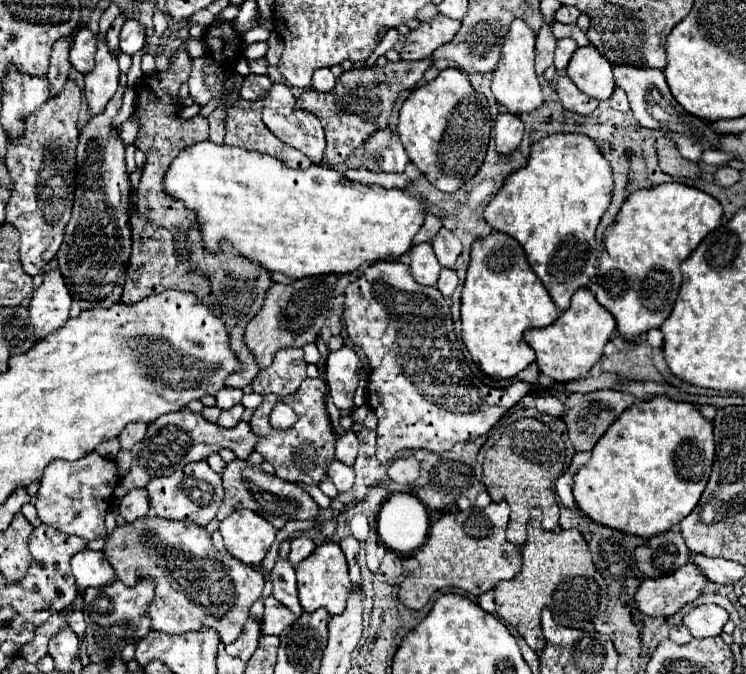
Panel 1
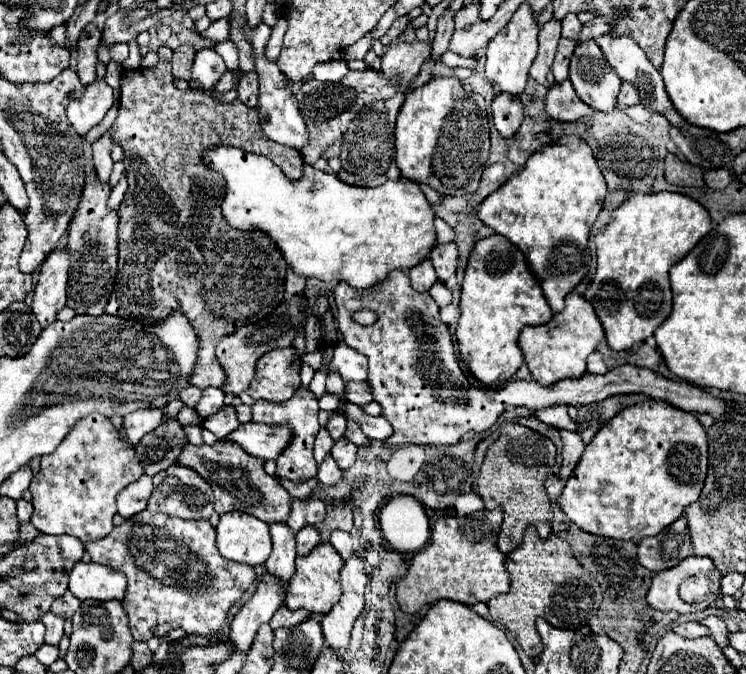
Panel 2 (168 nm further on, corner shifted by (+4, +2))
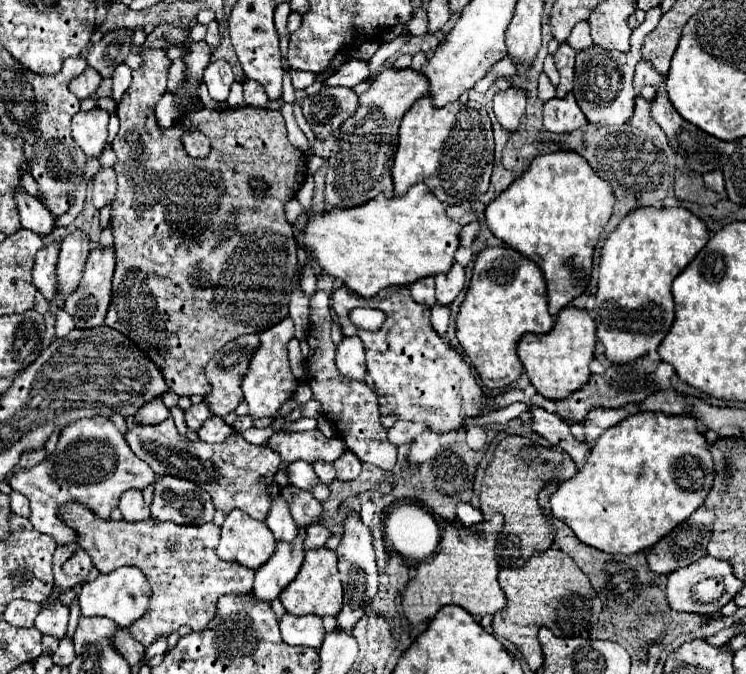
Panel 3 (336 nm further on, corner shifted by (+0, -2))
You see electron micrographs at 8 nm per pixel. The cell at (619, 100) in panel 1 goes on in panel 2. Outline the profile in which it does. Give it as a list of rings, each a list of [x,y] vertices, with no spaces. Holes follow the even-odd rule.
[[[623,82],[621,90],[619,90],[619,96],[617,96],[617,106],[625,108],[625,106],[633,106],[637,102],[639,102],[639,96],[637,96],[637,90],[633,90],[633,84]]]

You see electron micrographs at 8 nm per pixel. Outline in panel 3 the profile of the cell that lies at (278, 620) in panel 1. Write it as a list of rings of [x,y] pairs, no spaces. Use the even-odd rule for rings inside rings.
[[[285,614],[281,618],[281,636],[291,646],[309,646],[319,648],[321,640],[325,638],[323,620],[315,614],[309,616],[291,616]]]

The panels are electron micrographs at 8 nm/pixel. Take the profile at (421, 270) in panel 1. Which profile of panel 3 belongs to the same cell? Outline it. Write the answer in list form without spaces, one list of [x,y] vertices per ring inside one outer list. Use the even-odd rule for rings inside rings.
[[[429,276],[425,280],[417,280],[415,284],[409,284],[409,290],[411,290],[411,298],[417,304],[431,308],[437,302],[435,300],[435,278],[433,276]]]

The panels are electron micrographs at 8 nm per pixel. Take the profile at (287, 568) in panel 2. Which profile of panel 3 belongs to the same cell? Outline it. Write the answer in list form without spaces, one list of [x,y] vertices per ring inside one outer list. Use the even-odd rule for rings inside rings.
[[[271,482],[267,492],[269,492],[269,498],[271,498],[271,508],[269,508],[265,524],[275,534],[277,540],[293,542],[297,532],[299,532],[299,528],[297,528],[297,524],[291,518],[291,512],[289,512],[289,506],[287,506],[285,498],[281,496],[281,488],[277,486],[277,482]]]

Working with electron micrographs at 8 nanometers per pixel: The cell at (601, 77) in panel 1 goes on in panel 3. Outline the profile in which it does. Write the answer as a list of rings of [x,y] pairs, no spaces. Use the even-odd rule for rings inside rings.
[[[651,8],[647,12],[645,22],[633,30],[631,34],[631,48],[629,52],[617,52],[617,50],[603,50],[599,46],[593,46],[589,50],[583,50],[577,54],[575,62],[575,100],[585,114],[589,124],[601,124],[601,126],[621,126],[627,124],[635,110],[635,98],[639,96],[633,88],[633,74],[635,66],[641,60],[641,48],[645,42],[645,36],[653,32],[661,18],[659,8]]]

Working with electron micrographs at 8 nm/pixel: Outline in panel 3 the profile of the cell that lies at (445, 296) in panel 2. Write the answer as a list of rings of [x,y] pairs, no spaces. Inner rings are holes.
[[[435,304],[435,306],[431,308],[431,326],[433,326],[433,330],[435,330],[441,338],[445,338],[445,334],[447,334],[449,314],[451,314],[451,310],[449,310],[449,308],[441,308],[439,304]]]

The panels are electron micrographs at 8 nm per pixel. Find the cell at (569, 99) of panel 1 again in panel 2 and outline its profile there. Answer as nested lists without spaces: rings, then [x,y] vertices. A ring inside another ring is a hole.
[[[569,80],[549,88],[547,100],[545,100],[545,110],[551,118],[561,120],[561,122],[575,122],[583,116],[593,114],[593,108],[585,106],[585,102],[579,100],[579,96],[575,94],[573,84]]]

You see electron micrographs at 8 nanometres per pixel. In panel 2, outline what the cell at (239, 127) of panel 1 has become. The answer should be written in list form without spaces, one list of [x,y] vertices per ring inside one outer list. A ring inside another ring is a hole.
[[[161,46],[157,54],[159,62],[153,68],[123,70],[121,76],[119,116],[113,124],[113,140],[125,148],[123,162],[129,174],[129,190],[119,206],[119,270],[105,312],[153,324],[165,318],[173,308],[181,308],[199,336],[199,360],[189,382],[197,388],[221,388],[227,382],[227,374],[215,358],[215,346],[237,328],[265,318],[273,306],[283,300],[283,282],[289,266],[281,260],[273,242],[265,240],[261,232],[229,230],[219,208],[225,188],[223,180],[201,164],[199,152],[213,144],[237,146],[247,152],[269,156],[289,178],[303,176],[303,158],[297,150],[271,142],[257,124],[257,110],[245,106],[241,100],[223,104],[203,94],[189,94],[175,88],[171,74],[173,50]]]

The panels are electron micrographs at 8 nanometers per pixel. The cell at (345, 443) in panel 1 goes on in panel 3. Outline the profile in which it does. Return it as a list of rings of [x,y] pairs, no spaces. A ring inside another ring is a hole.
[[[347,450],[341,458],[337,458],[337,460],[333,462],[333,466],[335,466],[335,470],[337,470],[337,480],[343,480],[343,482],[355,480],[355,478],[359,476],[359,472],[361,472],[361,462],[359,462],[359,458],[353,456],[353,452],[349,452],[349,450]]]

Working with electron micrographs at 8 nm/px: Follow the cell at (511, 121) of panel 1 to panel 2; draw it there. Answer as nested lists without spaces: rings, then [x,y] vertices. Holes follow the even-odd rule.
[[[499,94],[493,100],[493,120],[495,128],[503,138],[513,138],[519,124],[523,122],[523,104],[517,96],[505,96]]]

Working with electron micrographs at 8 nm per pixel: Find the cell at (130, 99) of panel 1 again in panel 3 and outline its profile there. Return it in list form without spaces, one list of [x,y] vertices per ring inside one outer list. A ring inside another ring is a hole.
[[[113,168],[99,170],[99,174],[93,182],[93,206],[97,210],[101,210],[103,206],[111,204],[111,200],[115,198],[115,188],[117,188],[117,180],[115,180]]]

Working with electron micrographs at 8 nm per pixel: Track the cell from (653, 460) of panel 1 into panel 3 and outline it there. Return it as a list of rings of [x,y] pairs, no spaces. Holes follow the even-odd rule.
[[[641,412],[603,432],[591,448],[587,462],[551,496],[551,512],[555,518],[565,522],[583,544],[609,554],[631,556],[653,548],[667,532],[689,518],[705,502],[705,496],[713,486],[713,474],[709,444],[697,430],[693,416]]]

